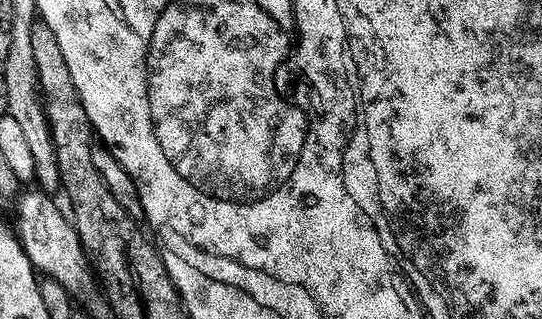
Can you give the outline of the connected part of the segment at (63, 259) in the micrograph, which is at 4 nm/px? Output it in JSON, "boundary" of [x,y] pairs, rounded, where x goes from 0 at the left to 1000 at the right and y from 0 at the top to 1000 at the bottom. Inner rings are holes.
{"boundary":[[[65,596],[39,602],[30,630],[35,687],[30,737],[41,765],[41,784],[72,859],[103,875],[131,928],[166,928],[173,912],[173,856],[135,696],[118,661],[114,668],[89,605]],[[166,875],[170,884],[162,881]]]}

